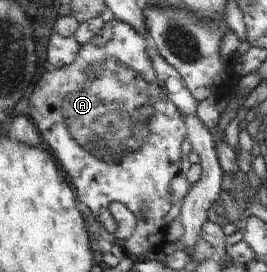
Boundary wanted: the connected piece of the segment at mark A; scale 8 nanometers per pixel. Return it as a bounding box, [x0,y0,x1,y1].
[29,17,187,256]

